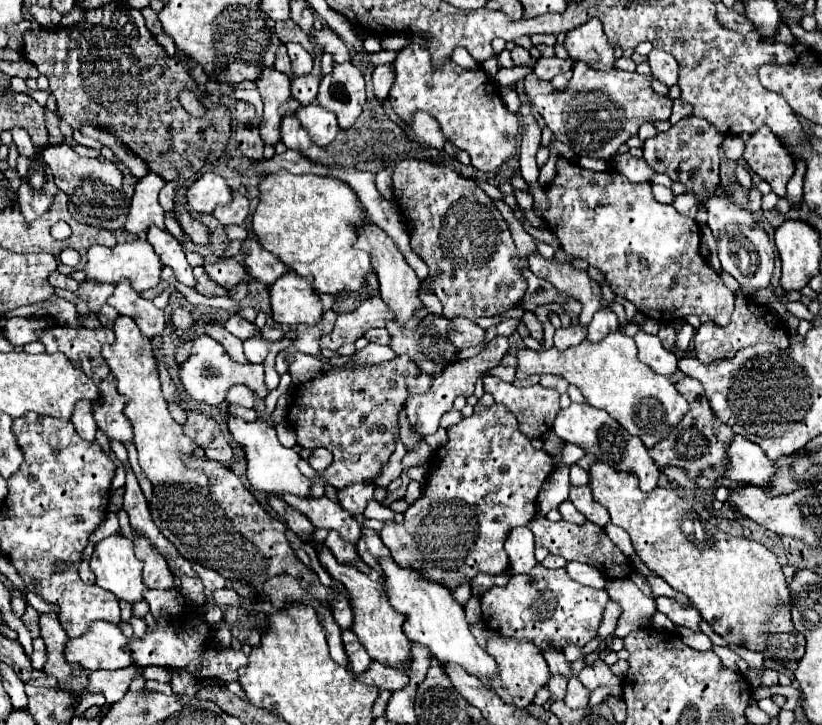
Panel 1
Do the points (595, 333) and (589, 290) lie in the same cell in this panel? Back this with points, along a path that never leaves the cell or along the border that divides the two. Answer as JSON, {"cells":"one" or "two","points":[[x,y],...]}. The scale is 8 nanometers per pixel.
{"cells":"two","points":[[586,326],[593,320],[595,313],[602,310],[609,310],[615,313],[620,326]]}

